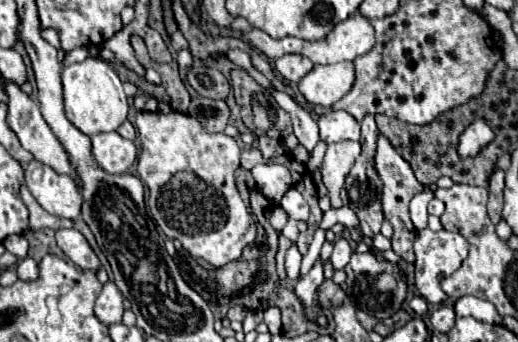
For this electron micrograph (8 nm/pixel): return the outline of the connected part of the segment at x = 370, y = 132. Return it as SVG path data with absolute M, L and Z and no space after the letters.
M369 114L363 118L361 122L361 154L359 154L359 160L355 160L343 188L341 188L341 200L343 204L347 204L355 216L359 218L359 226L361 226L361 232L369 238L373 238L375 234L379 234L379 228L381 228L381 222L383 222L383 208L381 208L381 192L383 192L383 182L379 180L379 174L375 172L375 148L377 148L377 136L379 136L379 130L377 130L377 124L375 124L375 118Z

